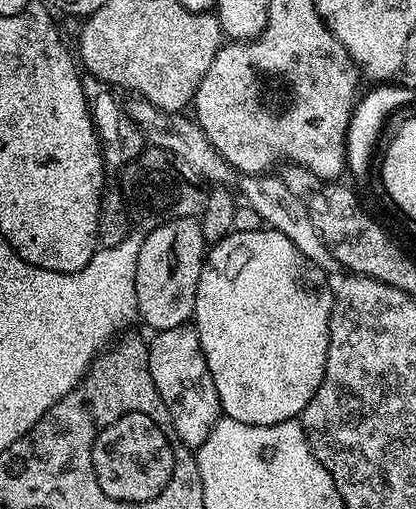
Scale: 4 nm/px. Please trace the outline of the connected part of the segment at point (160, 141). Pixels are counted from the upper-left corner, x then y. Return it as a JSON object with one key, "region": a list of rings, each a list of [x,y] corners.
{"region":[[[134,96],[130,101],[127,99],[124,107],[132,122],[142,132],[143,141],[149,147],[159,148],[173,158],[184,179],[191,182],[202,182],[202,179],[206,179],[207,185],[210,186],[230,186],[235,183],[235,169],[231,168],[230,163],[214,149],[197,120],[182,112],[160,110],[160,106],[152,106],[152,102],[148,102],[142,96]]]}

